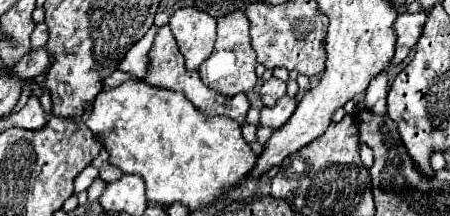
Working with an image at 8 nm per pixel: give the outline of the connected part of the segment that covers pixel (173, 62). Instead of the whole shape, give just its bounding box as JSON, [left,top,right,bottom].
[142,26,250,124]

